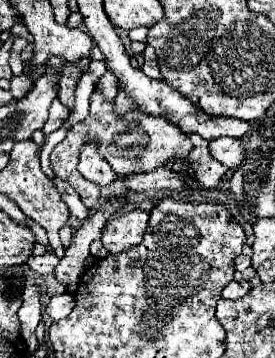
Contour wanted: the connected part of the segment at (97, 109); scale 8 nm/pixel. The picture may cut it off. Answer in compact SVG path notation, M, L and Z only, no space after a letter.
M95 90L91 96L91 112L89 118L77 126L73 126L67 132L67 138L57 144L51 152L51 170L55 176L61 180L69 182L81 196L83 204L87 208L93 208L99 198L101 198L100 187L97 184L86 181L77 170L77 160L79 160L79 150L85 144L85 140L97 140L101 156L115 168L117 176L129 176L129 174L139 174L139 172L151 172L153 168L167 166L171 162L185 162L193 150L191 140L179 132L179 128L173 128L167 120L161 120L159 116L145 116L143 112L131 110L127 116L119 118L113 114L113 104L105 102L103 96Z

